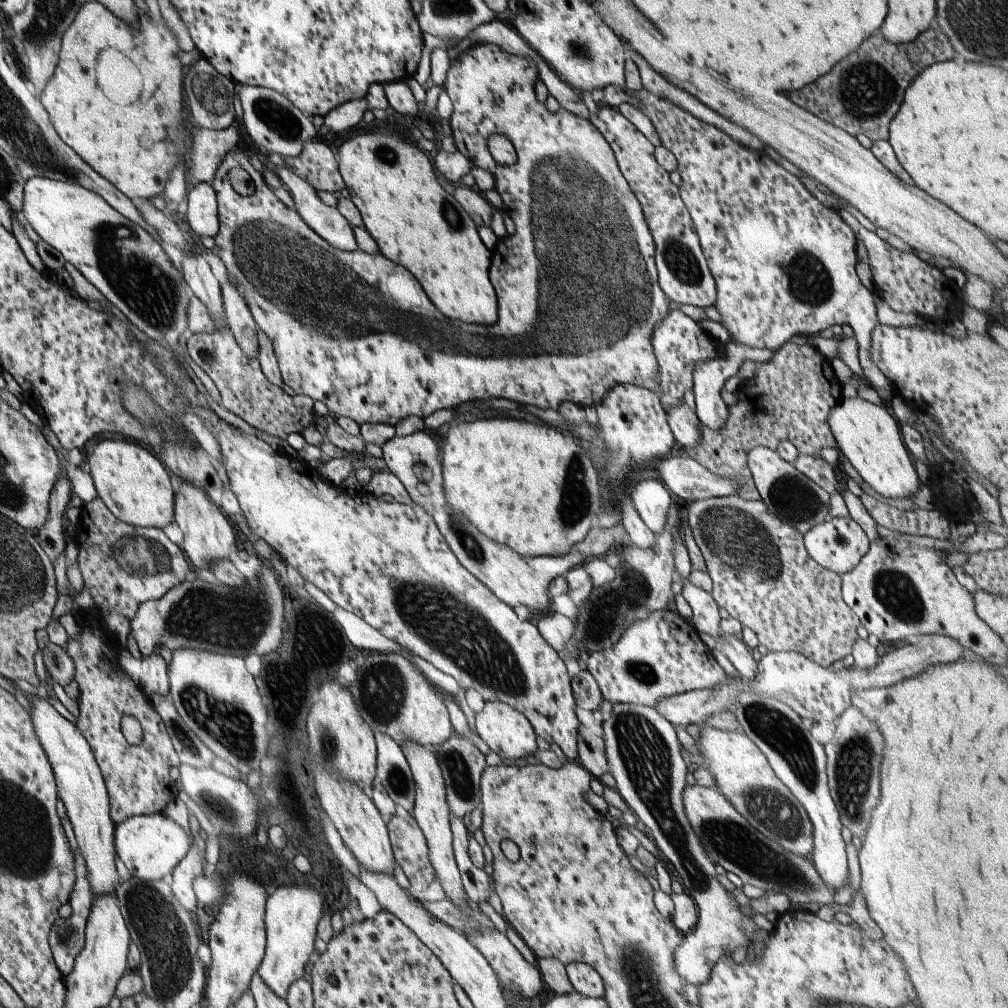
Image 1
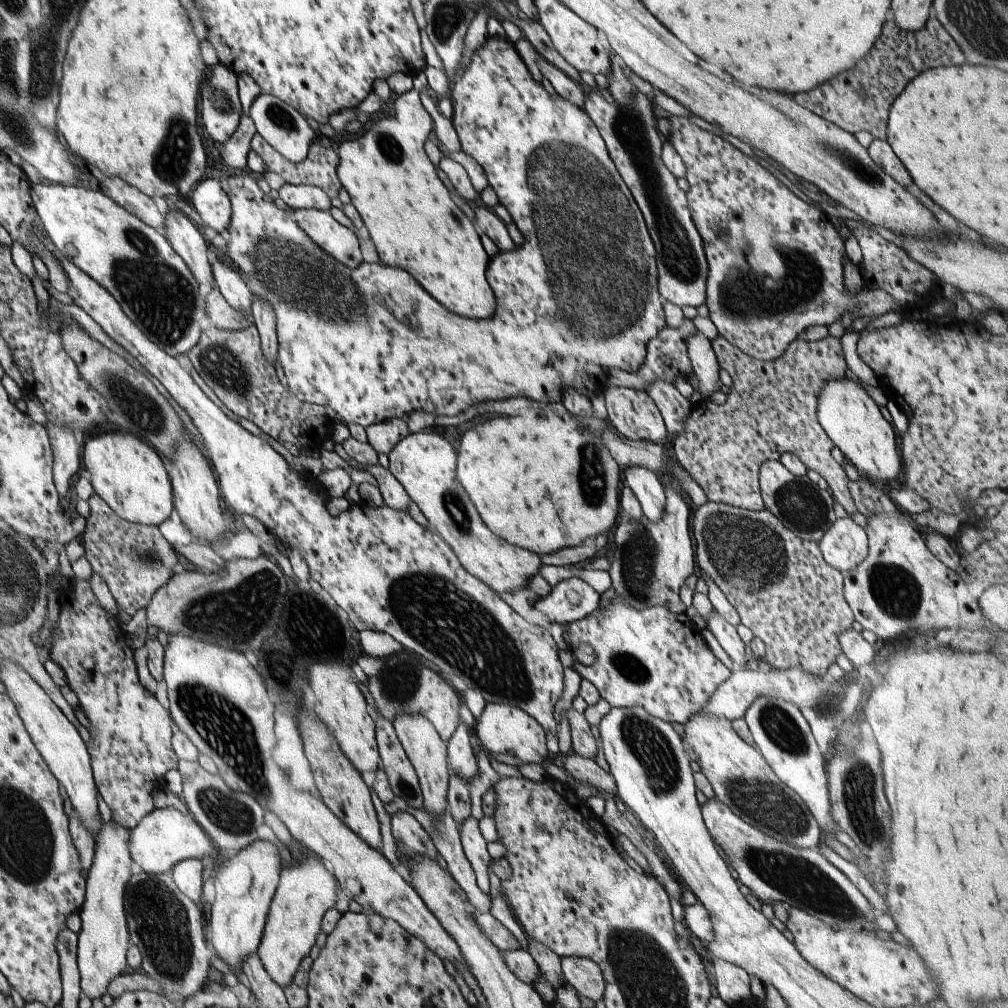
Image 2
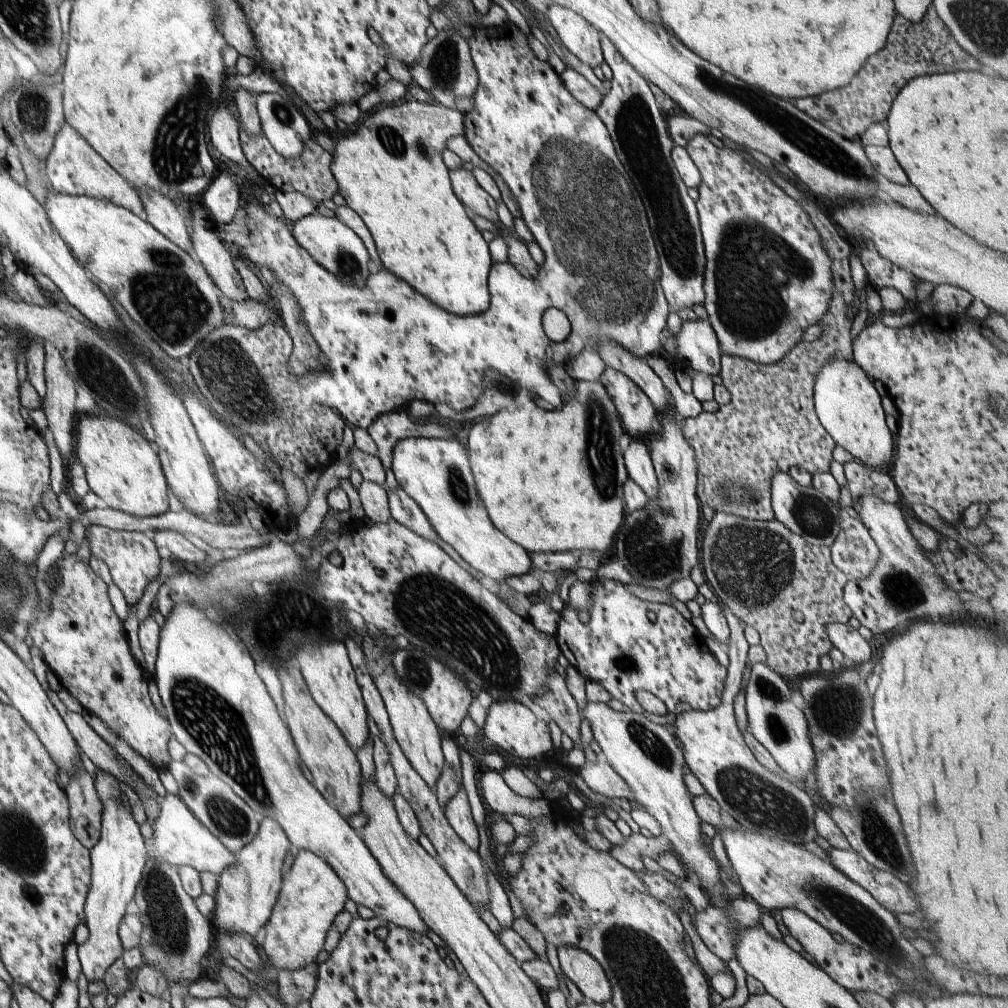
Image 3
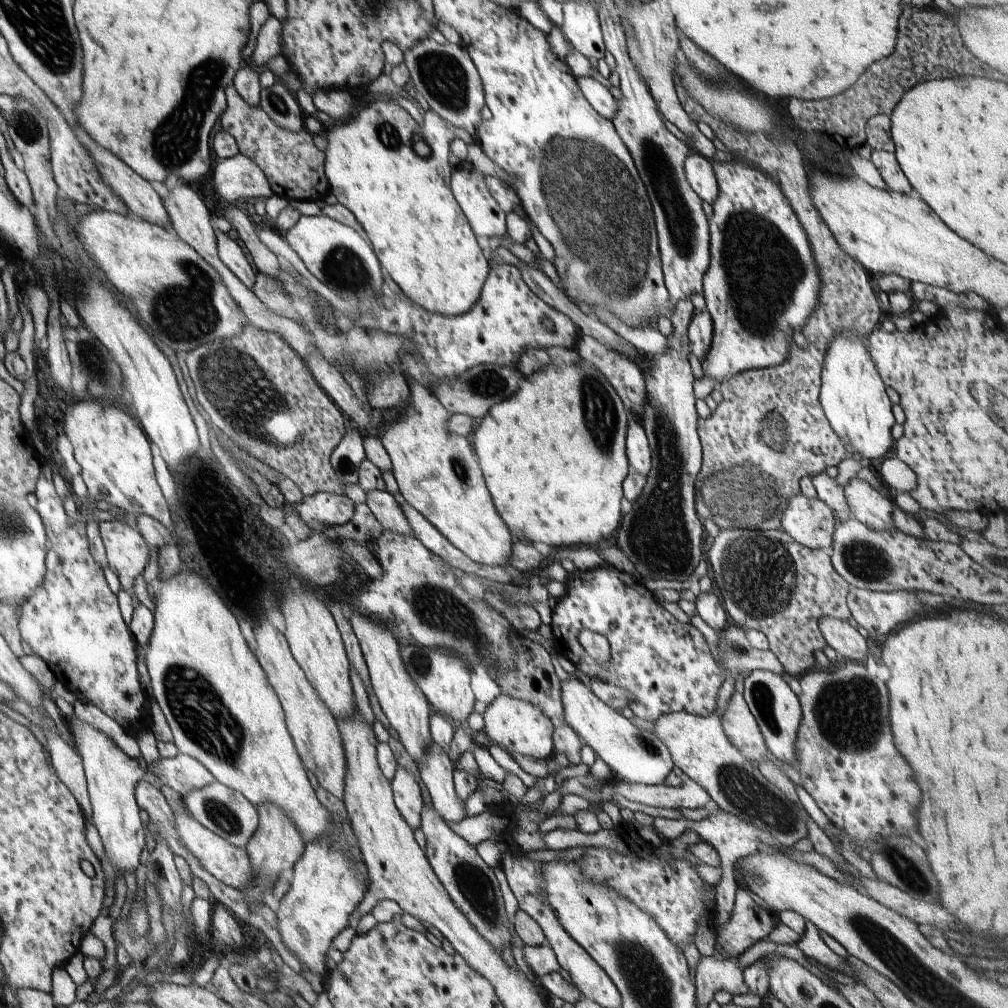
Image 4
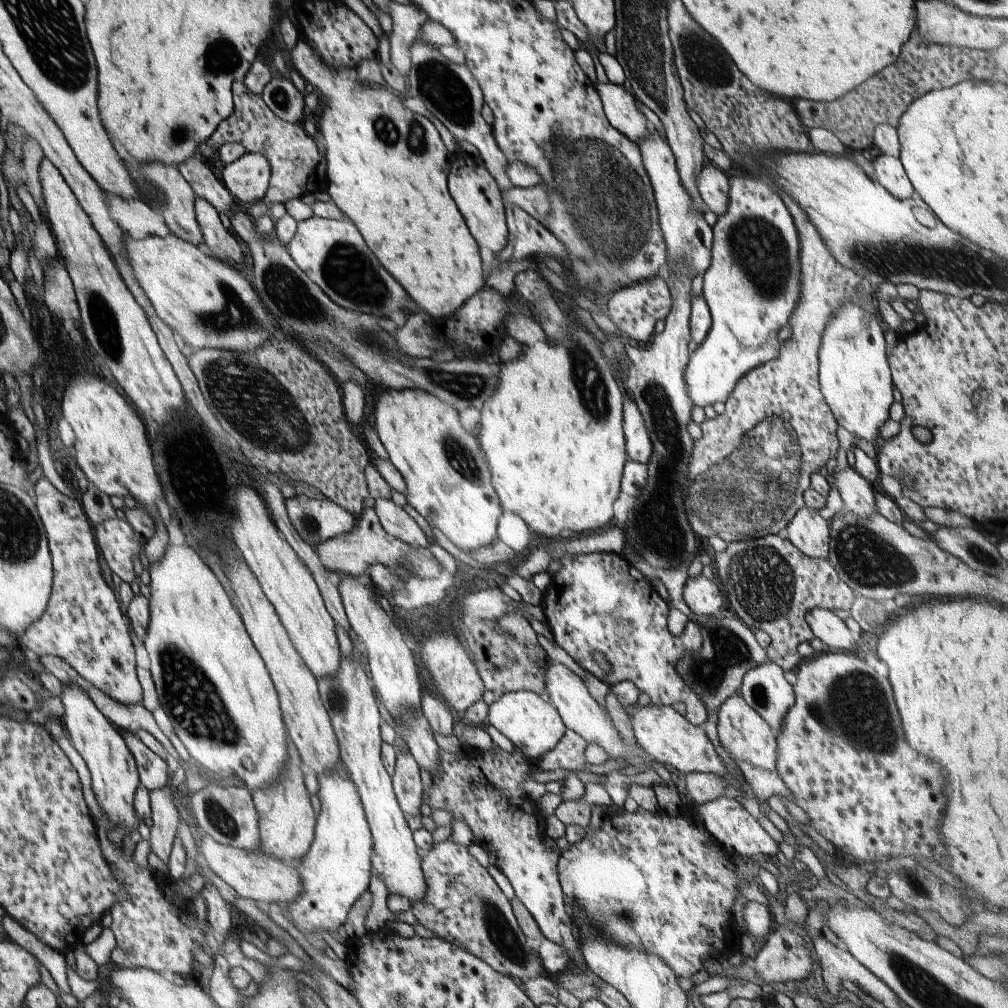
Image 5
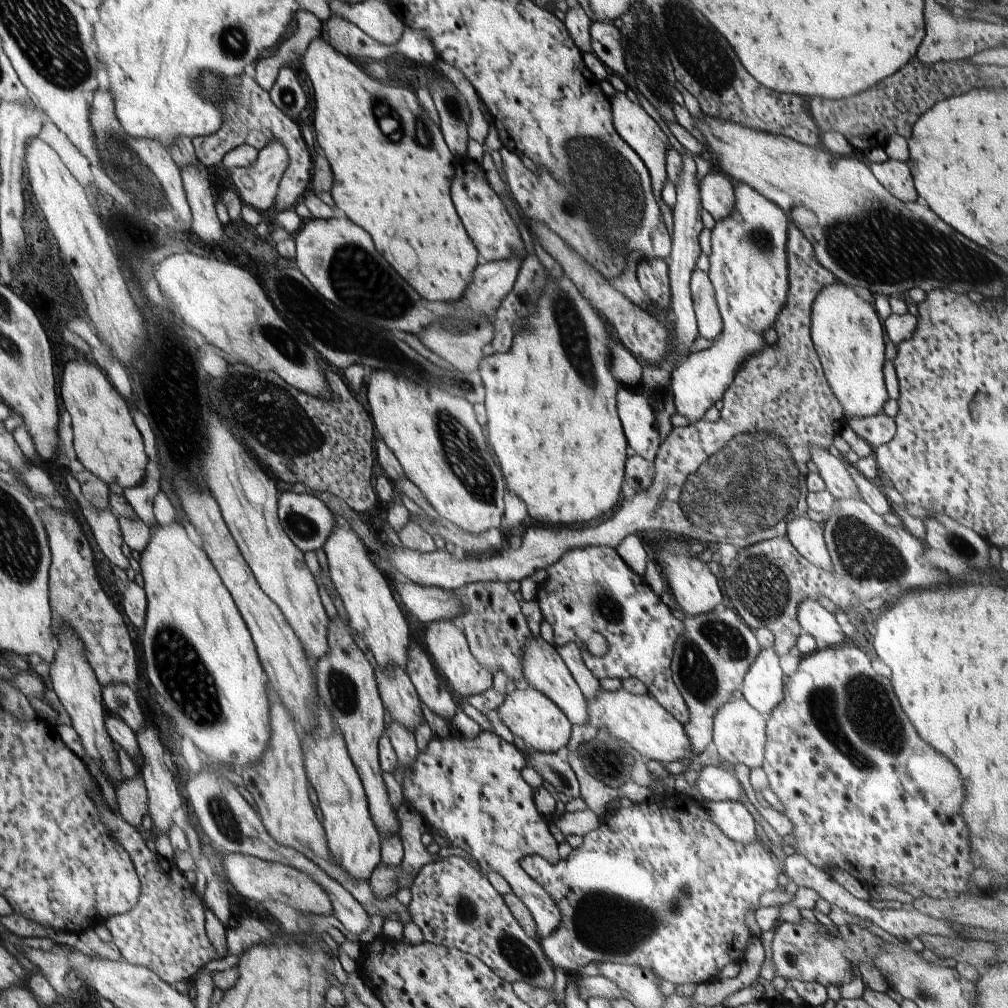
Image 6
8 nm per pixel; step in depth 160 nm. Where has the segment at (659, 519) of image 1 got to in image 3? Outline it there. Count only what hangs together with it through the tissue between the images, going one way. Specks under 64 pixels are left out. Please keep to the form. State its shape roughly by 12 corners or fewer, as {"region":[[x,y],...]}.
{"region":[[632,438],[623,453],[629,477],[648,499],[659,491],[651,452]]}

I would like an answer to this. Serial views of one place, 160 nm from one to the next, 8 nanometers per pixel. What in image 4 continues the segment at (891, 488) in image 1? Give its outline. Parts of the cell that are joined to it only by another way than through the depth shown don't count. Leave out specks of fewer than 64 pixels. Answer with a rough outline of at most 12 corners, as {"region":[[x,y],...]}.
{"region":[[840,331],[820,402],[857,458],[891,455],[896,423],[868,335]]}

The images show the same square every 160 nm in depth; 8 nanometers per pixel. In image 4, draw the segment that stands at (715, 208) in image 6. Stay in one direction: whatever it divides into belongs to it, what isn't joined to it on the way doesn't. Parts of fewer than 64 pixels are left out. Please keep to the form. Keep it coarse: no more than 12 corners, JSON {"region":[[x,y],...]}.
{"region":[[691,150],[684,163],[694,192],[711,205],[719,184],[710,159]]}

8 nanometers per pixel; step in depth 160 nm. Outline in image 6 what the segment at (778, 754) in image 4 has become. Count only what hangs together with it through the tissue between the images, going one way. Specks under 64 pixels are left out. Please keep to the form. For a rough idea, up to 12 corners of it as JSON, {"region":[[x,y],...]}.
{"region":[[774,647],[761,649],[741,688],[767,715],[782,699],[786,676]]}

